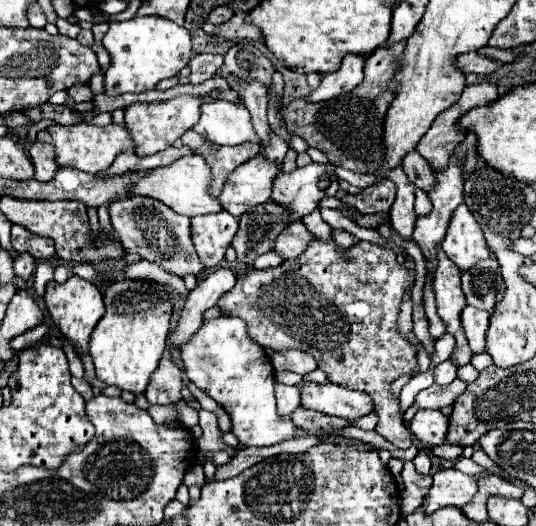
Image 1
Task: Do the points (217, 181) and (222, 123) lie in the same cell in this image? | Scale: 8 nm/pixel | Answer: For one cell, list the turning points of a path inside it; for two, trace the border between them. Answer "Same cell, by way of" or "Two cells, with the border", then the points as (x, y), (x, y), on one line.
Two cells, with the border (193, 129), (214, 144), (239, 146), (247, 141), (258, 142)

